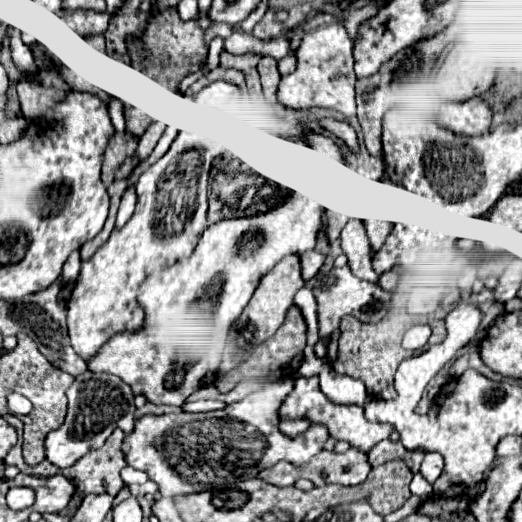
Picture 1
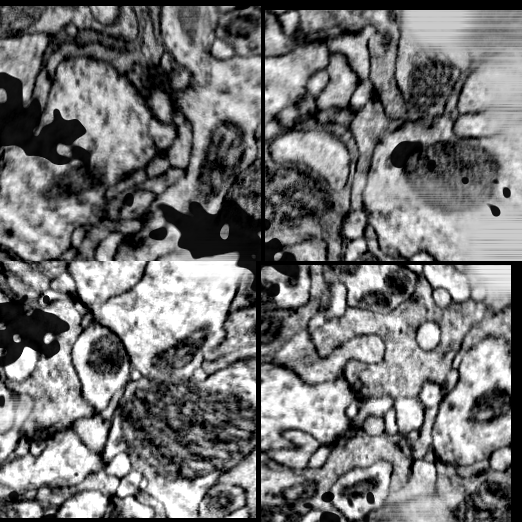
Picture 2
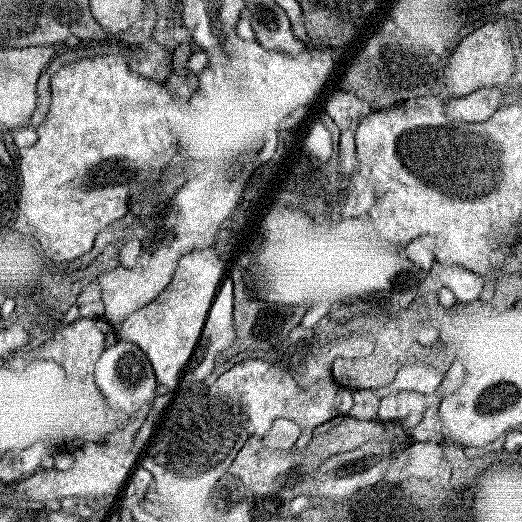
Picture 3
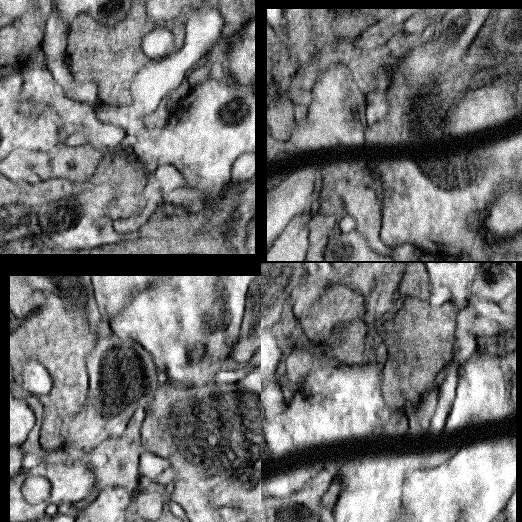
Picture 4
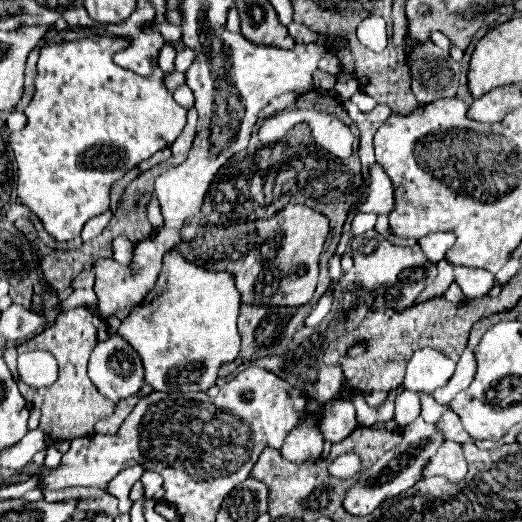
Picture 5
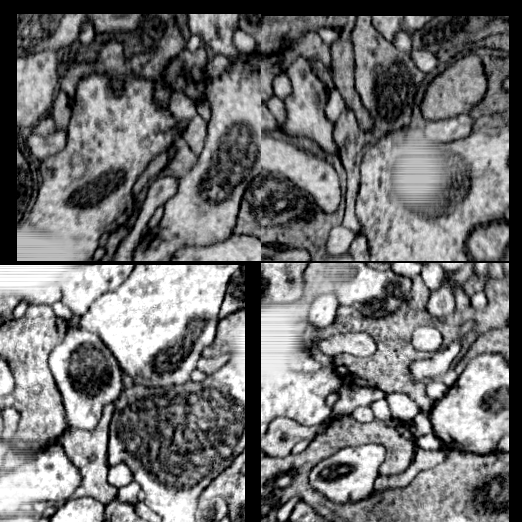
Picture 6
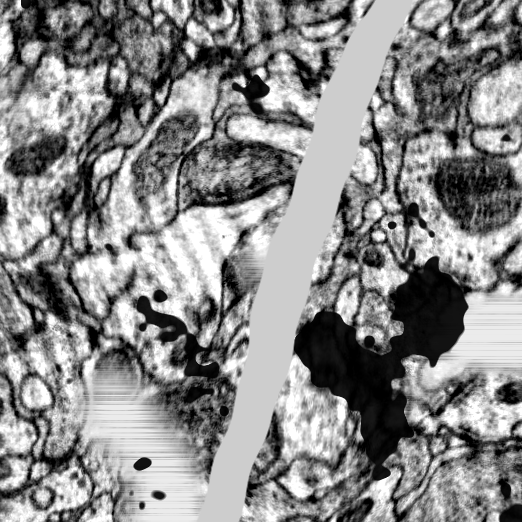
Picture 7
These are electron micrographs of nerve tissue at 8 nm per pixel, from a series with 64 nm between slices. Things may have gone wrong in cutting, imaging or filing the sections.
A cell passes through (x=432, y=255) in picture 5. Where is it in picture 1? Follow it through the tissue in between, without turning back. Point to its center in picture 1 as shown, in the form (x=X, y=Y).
(x=389, y=281)

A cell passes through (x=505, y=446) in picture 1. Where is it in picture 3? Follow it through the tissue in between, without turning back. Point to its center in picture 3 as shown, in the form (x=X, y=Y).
(x=515, y=440)

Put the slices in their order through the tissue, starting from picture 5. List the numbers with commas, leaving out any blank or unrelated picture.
5, 3, 2, 6, 7, 4, 1

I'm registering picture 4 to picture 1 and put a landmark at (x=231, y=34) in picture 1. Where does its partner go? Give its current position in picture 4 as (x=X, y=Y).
(x=487, y=314)

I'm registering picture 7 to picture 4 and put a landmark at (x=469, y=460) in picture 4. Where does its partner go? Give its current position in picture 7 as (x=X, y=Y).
(x=189, y=222)

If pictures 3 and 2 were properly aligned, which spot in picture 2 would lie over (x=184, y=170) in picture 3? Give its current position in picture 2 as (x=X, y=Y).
(x=166, y=179)

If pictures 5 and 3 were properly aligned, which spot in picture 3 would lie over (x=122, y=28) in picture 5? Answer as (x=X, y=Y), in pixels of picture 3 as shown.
(x=136, y=37)

